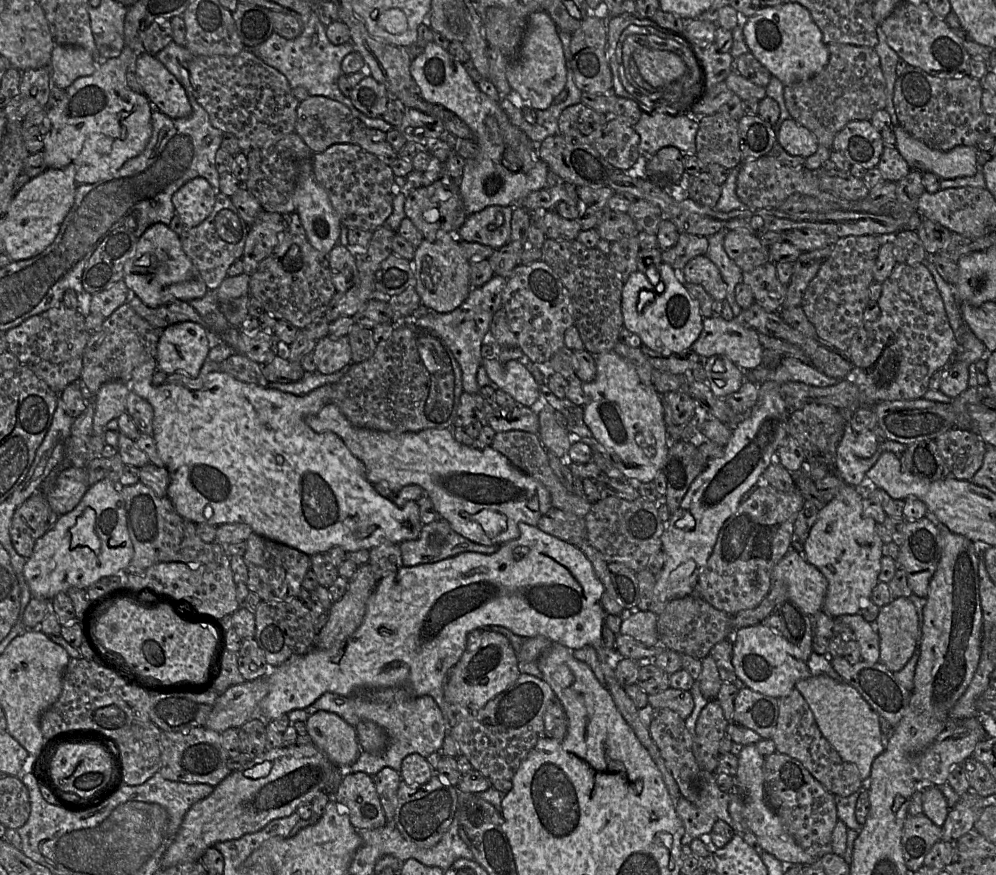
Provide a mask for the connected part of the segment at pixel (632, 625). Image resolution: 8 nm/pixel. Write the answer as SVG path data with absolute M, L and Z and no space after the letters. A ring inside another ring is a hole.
M636 610L622 621L620 634L629 636L647 646L659 646L657 619L658 616L651 611Z

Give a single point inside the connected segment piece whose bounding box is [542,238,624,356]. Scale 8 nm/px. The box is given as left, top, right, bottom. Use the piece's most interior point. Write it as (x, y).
(595, 289)

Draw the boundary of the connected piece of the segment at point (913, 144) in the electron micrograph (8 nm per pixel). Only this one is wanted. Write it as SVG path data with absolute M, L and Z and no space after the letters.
M900 125L892 127L896 138L895 148L911 170L931 172L940 179L953 179L973 176L976 171L976 149L969 146L956 146L943 152L926 146L913 138Z

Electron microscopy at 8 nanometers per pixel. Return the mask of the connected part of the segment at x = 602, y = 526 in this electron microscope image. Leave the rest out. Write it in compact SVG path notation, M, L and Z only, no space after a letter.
M607 496L594 503L584 516L587 528L587 542L601 554L607 563L619 562L639 572L646 568L651 556L661 549L661 537L666 524L657 510L658 502L638 497L627 501Z

